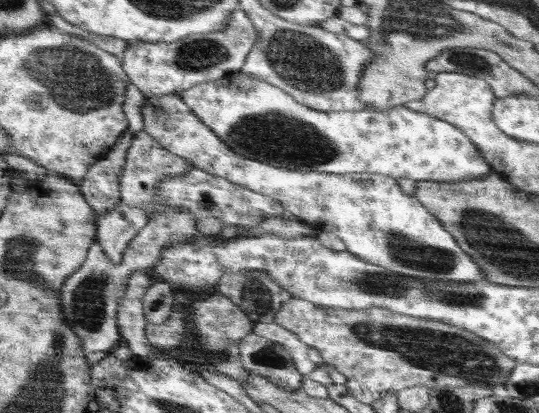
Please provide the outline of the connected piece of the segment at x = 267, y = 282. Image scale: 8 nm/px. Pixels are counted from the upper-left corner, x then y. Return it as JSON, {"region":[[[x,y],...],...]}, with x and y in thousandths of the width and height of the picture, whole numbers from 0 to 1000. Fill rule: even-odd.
{"region":[[[490,654],[456,663],[419,661],[401,690],[404,709],[419,714],[471,780],[479,768],[512,758],[523,741],[521,695]]]}

